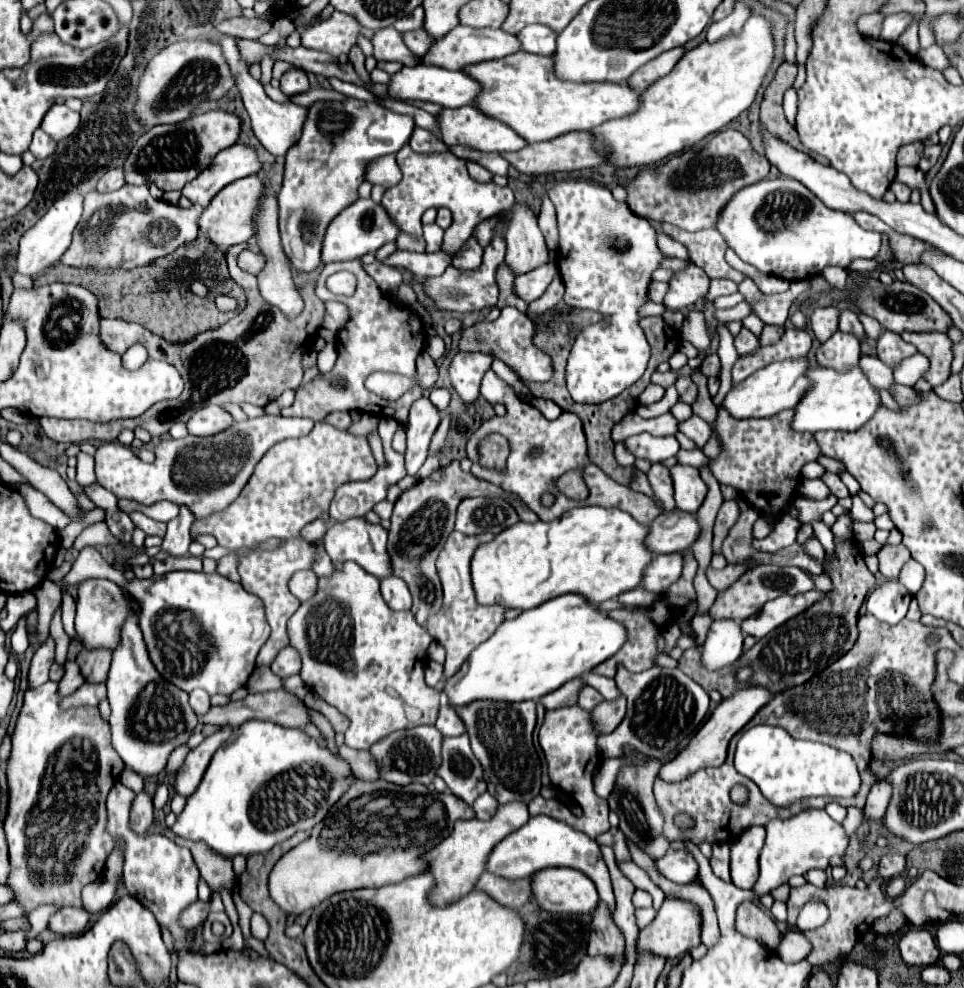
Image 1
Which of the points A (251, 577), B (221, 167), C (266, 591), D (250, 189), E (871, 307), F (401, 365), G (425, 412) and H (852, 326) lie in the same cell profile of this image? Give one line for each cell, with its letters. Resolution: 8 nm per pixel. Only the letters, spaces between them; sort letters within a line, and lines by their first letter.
A C
B
D
E
F
G
H

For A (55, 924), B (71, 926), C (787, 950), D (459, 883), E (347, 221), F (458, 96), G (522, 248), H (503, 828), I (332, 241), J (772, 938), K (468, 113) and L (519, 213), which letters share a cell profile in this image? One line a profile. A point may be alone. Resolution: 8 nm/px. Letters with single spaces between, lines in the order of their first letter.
A B
C
D H
E I
F
G L
J
K

